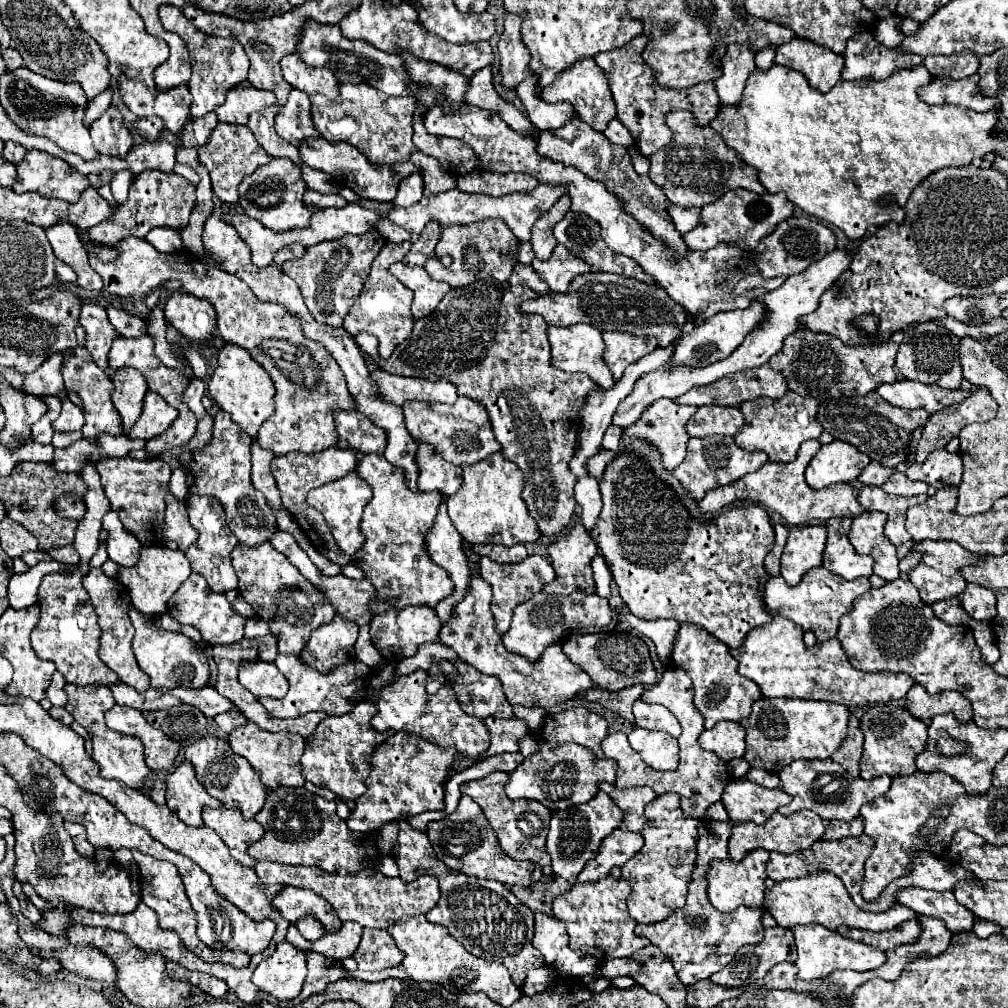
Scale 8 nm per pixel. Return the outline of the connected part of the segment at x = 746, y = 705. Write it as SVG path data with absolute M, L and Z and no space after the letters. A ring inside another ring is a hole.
M680 624L678 640L674 642L672 662L686 670L688 676L692 678L694 706L702 712L706 728L712 728L720 720L740 722L742 718L748 718L752 704L762 698L762 692L756 686L756 682L736 672L738 662L732 658L730 648L696 624Z

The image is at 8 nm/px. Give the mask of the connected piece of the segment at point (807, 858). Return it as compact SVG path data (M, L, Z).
M866 834L848 836L842 840L830 840L830 842L820 840L814 846L810 846L808 850L802 850L800 854L792 854L792 856L786 856L780 852L770 852L766 874L774 882L780 882L780 880L788 880L788 878L806 878L808 874L816 874L820 870L834 872L844 882L844 886L848 888L856 906L860 906L860 902L862 902L860 890L862 890L862 882L864 882L864 868L860 868L860 862L864 862L872 850L874 850L874 842Z

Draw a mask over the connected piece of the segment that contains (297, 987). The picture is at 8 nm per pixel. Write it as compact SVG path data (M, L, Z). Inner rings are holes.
M288 941L279 943L268 958L264 958L254 974L252 984L276 1000L292 1000L300 996L306 978L304 951Z

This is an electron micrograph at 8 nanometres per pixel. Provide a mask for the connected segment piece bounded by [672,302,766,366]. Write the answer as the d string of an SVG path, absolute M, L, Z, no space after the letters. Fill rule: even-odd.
M750 302L750 306L746 310L730 310L730 312L716 314L714 318L710 318L708 322L702 322L690 334L680 338L680 346L676 344L676 348L674 348L672 364L676 364L676 366L680 366L680 364L708 366L712 362L718 362L718 360L726 358L728 354L732 354L742 344L746 334L752 332L758 324L762 324L764 318L766 318L766 312L764 312L762 302Z

